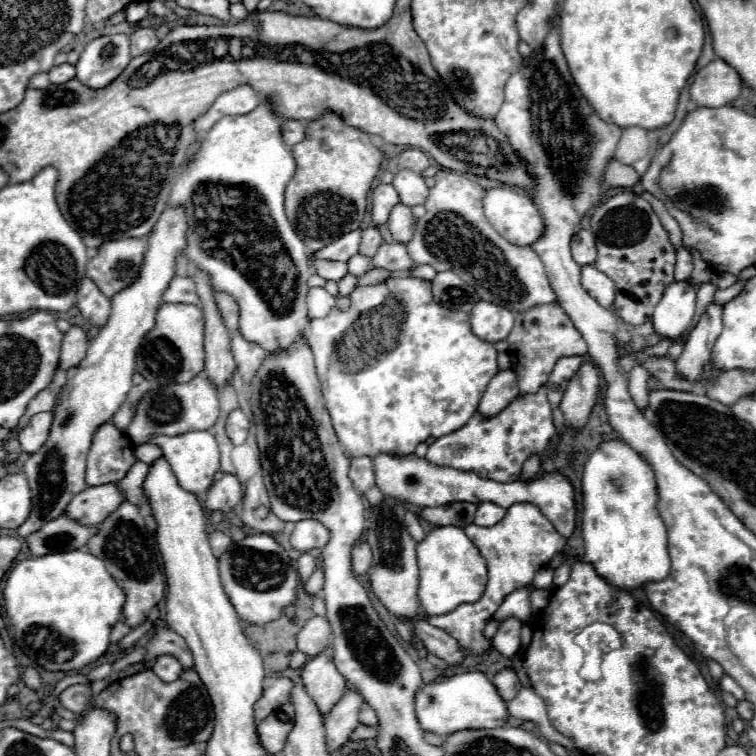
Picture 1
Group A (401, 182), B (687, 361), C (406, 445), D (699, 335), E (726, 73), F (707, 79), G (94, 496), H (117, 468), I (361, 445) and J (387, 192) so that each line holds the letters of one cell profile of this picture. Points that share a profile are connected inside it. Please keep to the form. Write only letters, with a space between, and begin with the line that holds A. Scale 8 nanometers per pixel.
A
B D
C I
E F
G
H
J

